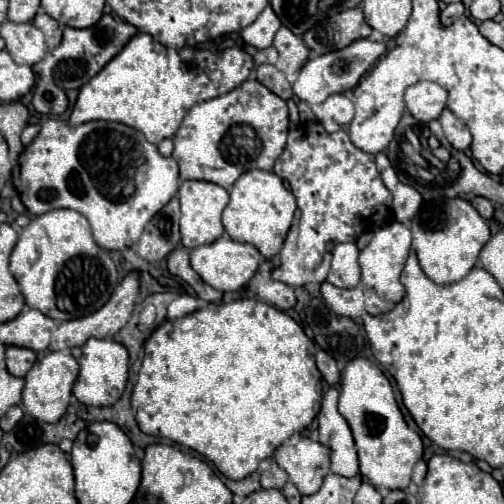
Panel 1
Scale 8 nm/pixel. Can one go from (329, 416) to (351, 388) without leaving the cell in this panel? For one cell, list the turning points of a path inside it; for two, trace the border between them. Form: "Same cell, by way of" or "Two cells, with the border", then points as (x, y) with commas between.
Two cells, with the border (338, 386), (339, 398), (337, 409), (344, 416), (346, 422), (349, 422), (350, 430), (353, 434), (359, 460), (359, 475)

